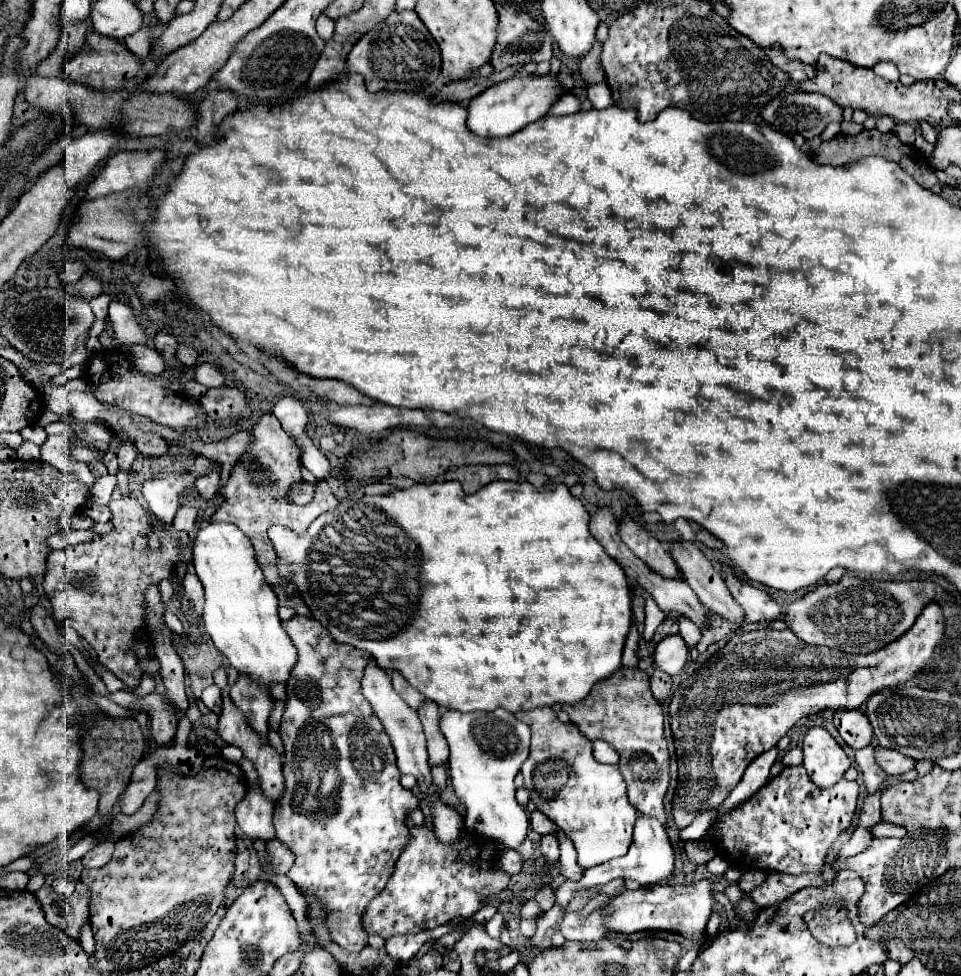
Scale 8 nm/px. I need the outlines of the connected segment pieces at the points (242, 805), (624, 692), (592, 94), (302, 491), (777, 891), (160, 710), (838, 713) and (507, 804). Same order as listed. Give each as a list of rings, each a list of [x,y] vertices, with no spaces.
[[[249,760],[239,762],[241,770],[245,772],[247,780],[253,784],[253,788],[247,792],[243,802],[239,802],[239,808],[235,810],[237,824],[241,832],[251,838],[251,840],[273,840],[275,838],[275,828],[273,828],[273,812],[275,806],[271,800],[267,800],[259,786],[257,786],[257,772]]]
[[[621,668],[613,676],[597,682],[585,700],[565,704],[563,710],[587,738],[605,740],[619,752],[619,770],[627,782],[629,802],[645,816],[655,816],[667,828],[665,794],[671,782],[669,750],[663,734],[663,710],[651,694],[649,676],[639,668]]]
[[[607,82],[589,84],[589,86],[587,86],[587,96],[589,96],[593,108],[607,108],[607,106],[613,104],[613,100],[611,100],[611,90],[607,88]]]
[[[301,480],[299,484],[293,484],[289,488],[289,492],[287,492],[287,500],[295,502],[299,506],[305,506],[307,502],[311,502],[313,496],[315,496],[315,486],[309,484],[309,482],[305,482],[305,480]]]
[[[771,872],[767,876],[767,880],[755,888],[749,898],[759,906],[775,906],[779,902],[783,902],[787,896],[791,896],[793,892],[807,888],[807,886],[817,886],[823,888],[825,880],[819,874],[799,874],[799,876],[791,876],[791,874],[783,874],[783,872]]]
[[[149,694],[147,698],[143,698],[139,702],[151,716],[151,734],[153,740],[159,746],[169,746],[175,740],[175,732],[177,732],[177,718],[173,708],[169,708],[161,696],[157,694]]]
[[[835,710],[833,722],[835,722],[841,738],[853,750],[861,750],[871,744],[873,730],[871,730],[867,716],[861,710]]]
[[[447,710],[439,722],[449,742],[449,772],[455,796],[465,806],[465,826],[471,836],[495,842],[501,850],[517,850],[529,830],[529,818],[515,800],[515,776],[529,756],[531,730],[507,710],[455,712]]]

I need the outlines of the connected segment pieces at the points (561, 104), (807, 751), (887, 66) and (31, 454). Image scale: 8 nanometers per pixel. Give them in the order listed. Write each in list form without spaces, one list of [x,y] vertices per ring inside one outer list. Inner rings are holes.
[[[567,92],[567,94],[549,110],[549,114],[553,114],[553,116],[567,116],[567,114],[575,114],[575,112],[579,112],[579,110],[581,110],[579,98],[577,98],[575,94]]]
[[[811,728],[803,740],[803,766],[819,788],[831,788],[851,768],[851,760],[825,728]]]
[[[883,61],[881,64],[877,64],[875,68],[873,68],[879,76],[883,76],[885,80],[895,82],[900,78],[900,72],[895,64],[891,61]]]
[[[23,442],[23,444],[17,448],[17,458],[19,458],[19,460],[27,460],[27,462],[39,460],[39,446],[33,444],[33,442]]]

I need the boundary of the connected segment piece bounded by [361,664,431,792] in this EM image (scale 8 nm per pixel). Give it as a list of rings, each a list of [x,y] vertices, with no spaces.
[[[369,664],[363,676],[363,696],[369,700],[369,704],[374,714],[381,720],[383,728],[387,730],[395,756],[397,756],[397,766],[403,774],[415,774],[417,776],[417,786],[419,792],[425,790],[425,786],[431,784],[431,772],[427,764],[427,750],[425,750],[425,734],[421,728],[421,720],[413,708],[409,708],[403,698],[393,690],[391,686],[391,676],[389,672],[383,672],[377,664]]]

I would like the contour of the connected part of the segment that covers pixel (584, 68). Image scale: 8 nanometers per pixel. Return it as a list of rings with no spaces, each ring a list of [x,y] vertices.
[[[595,42],[591,52],[587,52],[587,56],[581,58],[581,64],[579,64],[579,72],[581,72],[581,78],[585,82],[601,82],[605,80],[605,72],[603,72],[603,66],[601,66],[601,42]]]

